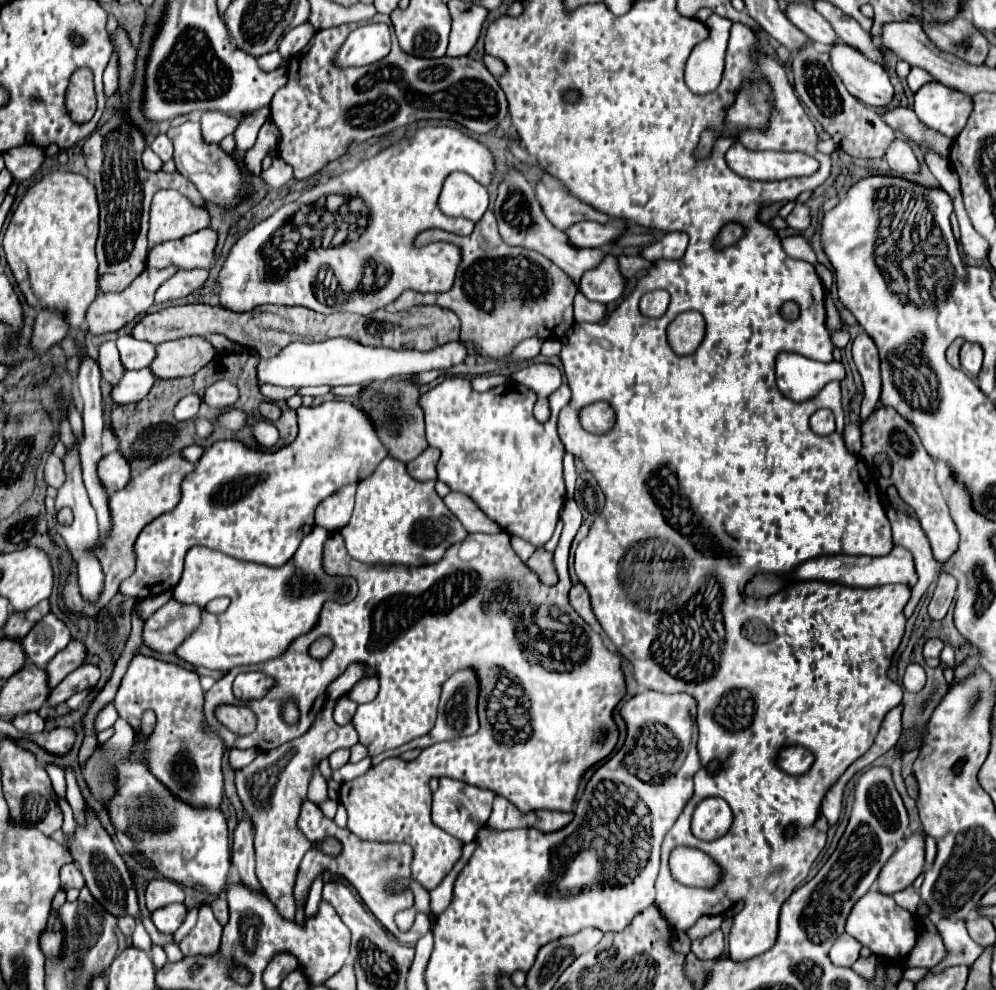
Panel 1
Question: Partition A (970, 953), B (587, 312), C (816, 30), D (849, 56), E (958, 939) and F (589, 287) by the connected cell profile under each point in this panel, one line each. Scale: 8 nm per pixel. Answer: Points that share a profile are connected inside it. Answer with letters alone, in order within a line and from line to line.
A E
B
C
D
F

